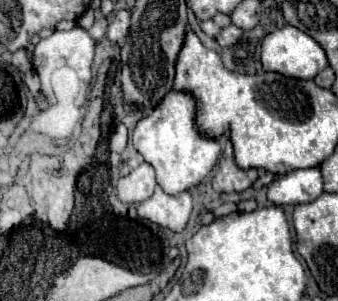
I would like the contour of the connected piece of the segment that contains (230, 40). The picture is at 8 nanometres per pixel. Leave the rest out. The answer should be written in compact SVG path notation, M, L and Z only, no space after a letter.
M230 24L230 26L226 26L226 28L216 36L216 42L218 42L220 46L232 46L232 44L238 42L240 36L242 36L242 30L236 28L234 24Z

